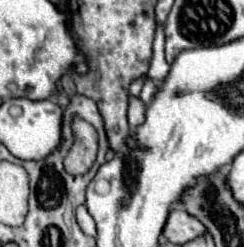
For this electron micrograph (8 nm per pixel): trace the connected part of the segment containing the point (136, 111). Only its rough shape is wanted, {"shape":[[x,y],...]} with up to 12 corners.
{"shape":[[132,101],[128,107],[130,127],[144,123],[146,105],[142,101]]}

